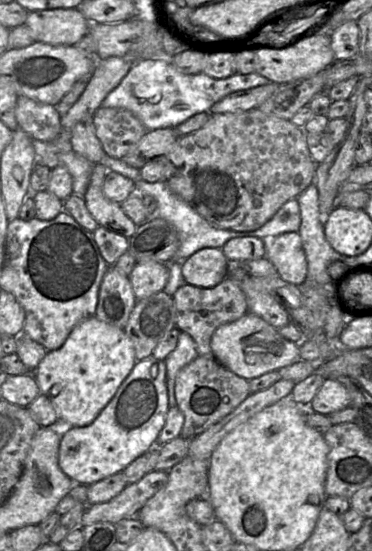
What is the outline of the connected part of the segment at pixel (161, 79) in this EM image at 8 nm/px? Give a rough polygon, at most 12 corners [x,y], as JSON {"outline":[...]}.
{"outline":[[136,60],[103,100],[147,130],[175,128],[226,95],[270,83]]}

